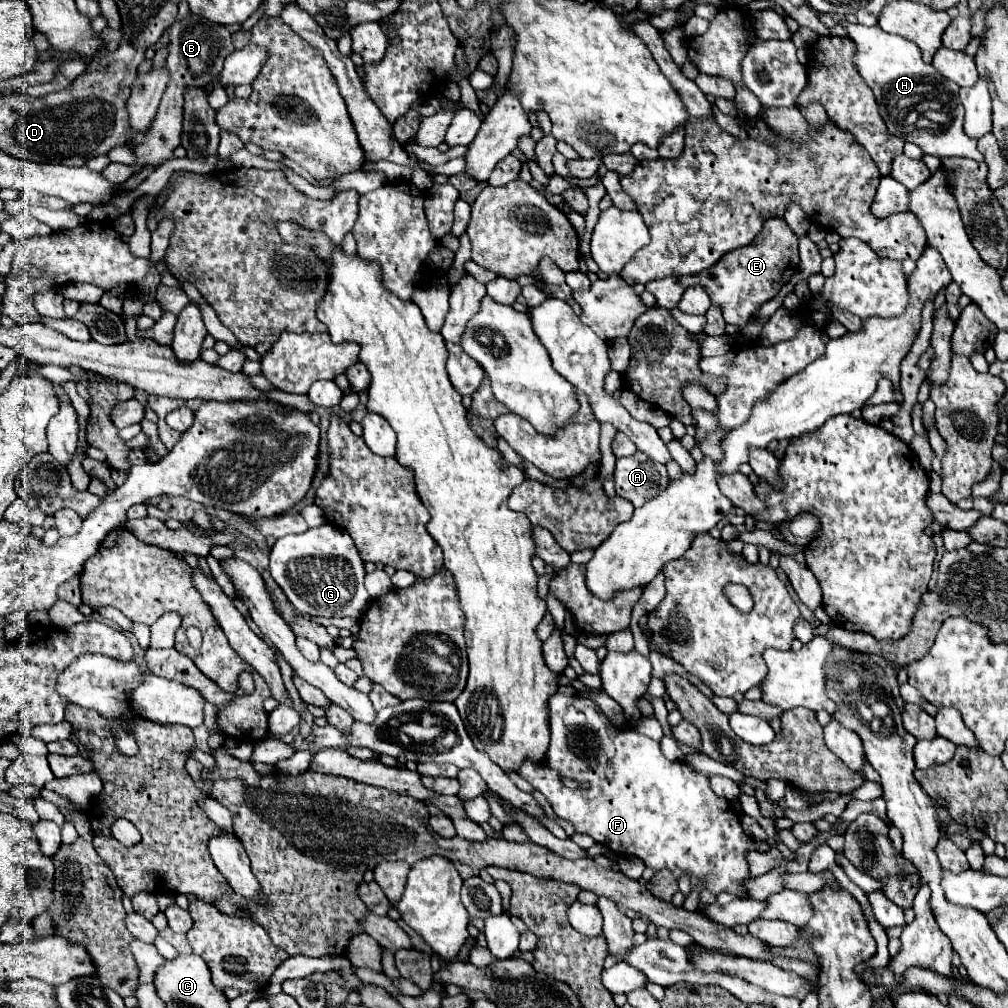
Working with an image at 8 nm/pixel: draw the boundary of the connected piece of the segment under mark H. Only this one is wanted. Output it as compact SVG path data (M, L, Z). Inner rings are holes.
M834 19L838 25L846 29L846 35L856 45L854 67L866 85L874 91L876 103L880 109L880 117L884 119L888 133L900 137L902 141L918 145L924 153L936 157L968 157L974 161L984 161L982 153L976 149L976 141L966 137L962 129L964 107L958 97L958 85L954 81L944 79L932 65L922 61L920 49L898 35L884 33L874 27L864 27L860 23L848 23L846 19ZM916 115L922 119L922 127L912 123Z

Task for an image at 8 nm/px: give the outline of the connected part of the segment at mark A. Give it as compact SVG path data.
M640 451L632 457L622 457L616 461L614 479L616 493L628 499L634 507L642 507L670 483L666 465L652 461Z

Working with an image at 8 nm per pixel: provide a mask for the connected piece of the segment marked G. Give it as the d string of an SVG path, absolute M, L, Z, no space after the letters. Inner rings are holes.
M332 524L276 539L270 553L270 573L300 615L360 619L370 607L370 595L364 587L364 561L350 535Z

